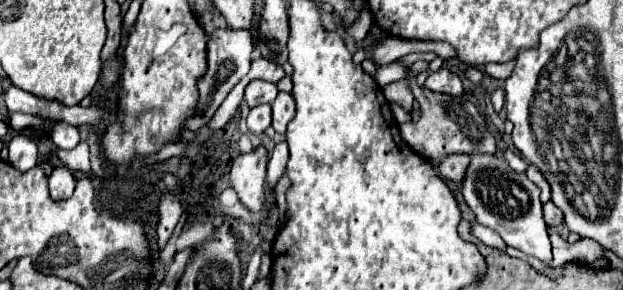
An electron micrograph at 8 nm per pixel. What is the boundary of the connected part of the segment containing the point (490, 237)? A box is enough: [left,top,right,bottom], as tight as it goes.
[470,221,506,251]

